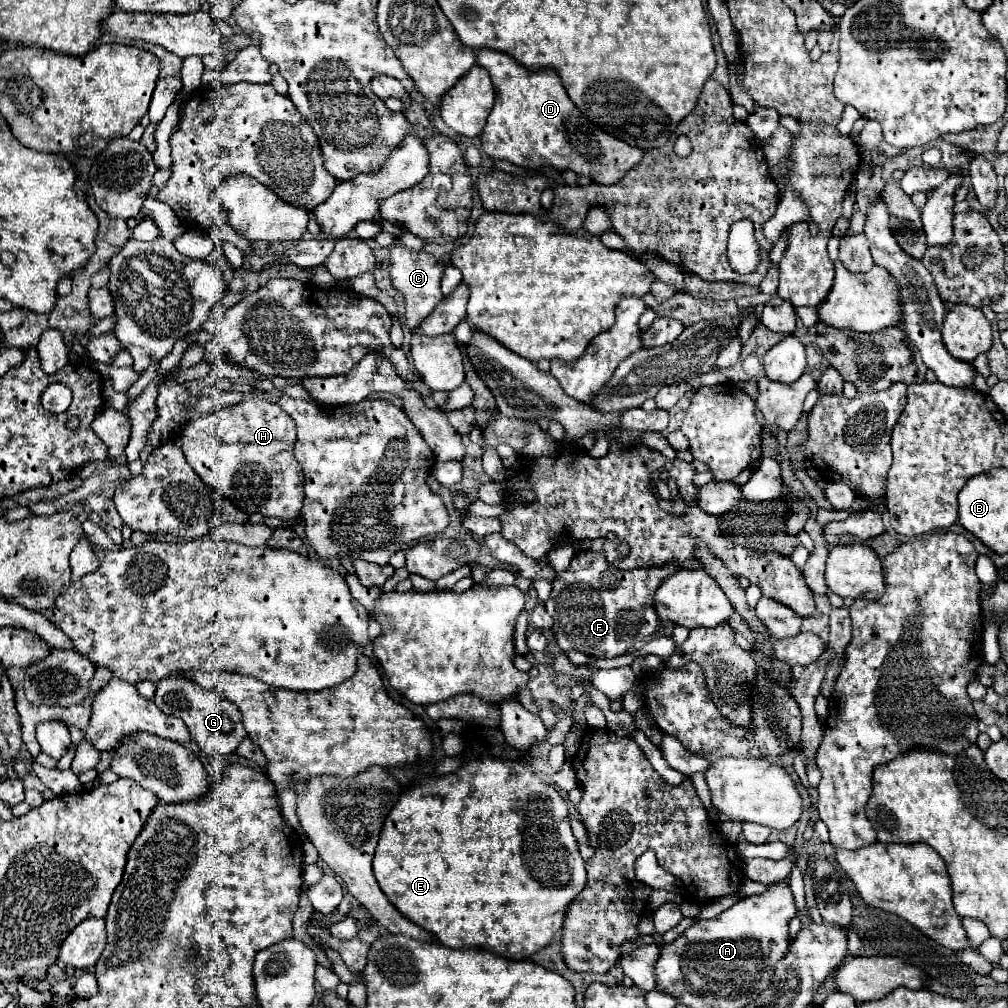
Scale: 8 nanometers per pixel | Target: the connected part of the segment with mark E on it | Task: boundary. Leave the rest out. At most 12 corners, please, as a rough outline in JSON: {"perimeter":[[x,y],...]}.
{"perimeter":[[527,758],[417,776],[373,872],[443,946],[527,960],[585,862]]}

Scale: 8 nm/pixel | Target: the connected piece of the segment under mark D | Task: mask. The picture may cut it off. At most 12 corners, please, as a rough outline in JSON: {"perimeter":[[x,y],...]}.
{"perimeter":[[477,50],[483,150],[617,184],[643,156],[577,110],[553,68]]}

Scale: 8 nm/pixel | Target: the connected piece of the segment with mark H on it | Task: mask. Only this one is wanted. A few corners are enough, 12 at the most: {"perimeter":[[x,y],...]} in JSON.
{"perimeter":[[252,397],[191,420],[183,454],[245,514],[299,518],[295,424]]}

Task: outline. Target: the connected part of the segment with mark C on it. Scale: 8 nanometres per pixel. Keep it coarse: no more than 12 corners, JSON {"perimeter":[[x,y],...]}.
{"perimeter":[[391,246],[391,282],[415,328],[441,302],[443,264]]}

